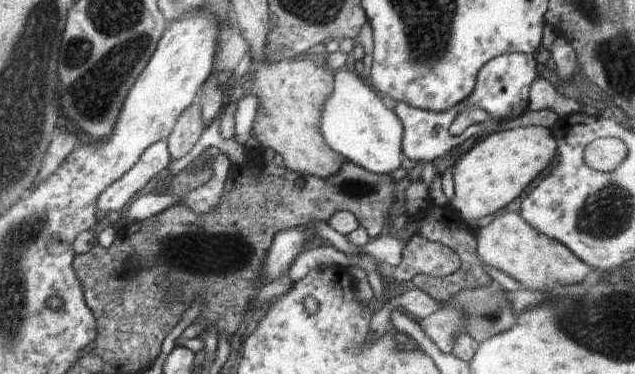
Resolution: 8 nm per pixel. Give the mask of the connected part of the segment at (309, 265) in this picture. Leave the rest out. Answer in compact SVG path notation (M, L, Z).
M324 243L323 246L316 248L304 248L303 252L299 253L297 259L293 261L287 271L291 283L297 283L303 277L307 277L310 271L315 267L323 267L323 265L335 265L335 267L347 267L349 265L349 255L337 251L329 243Z

